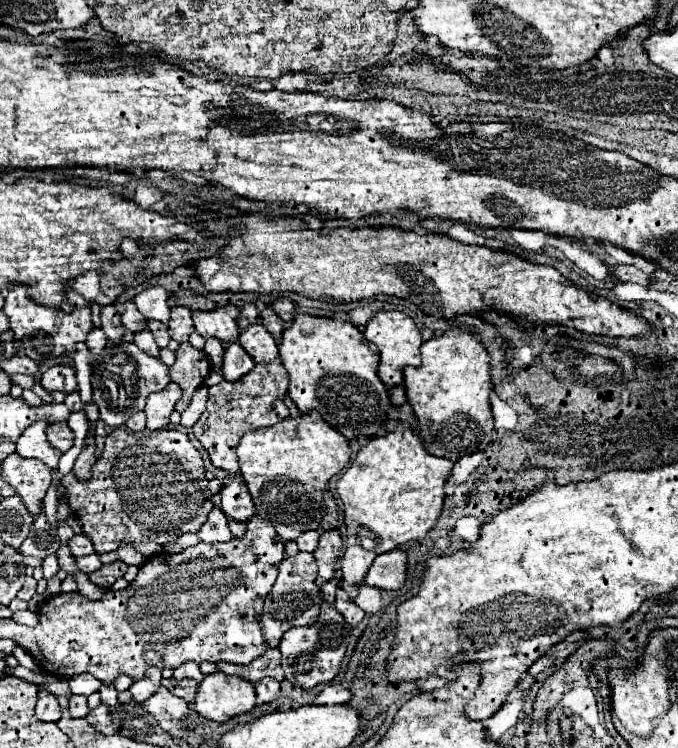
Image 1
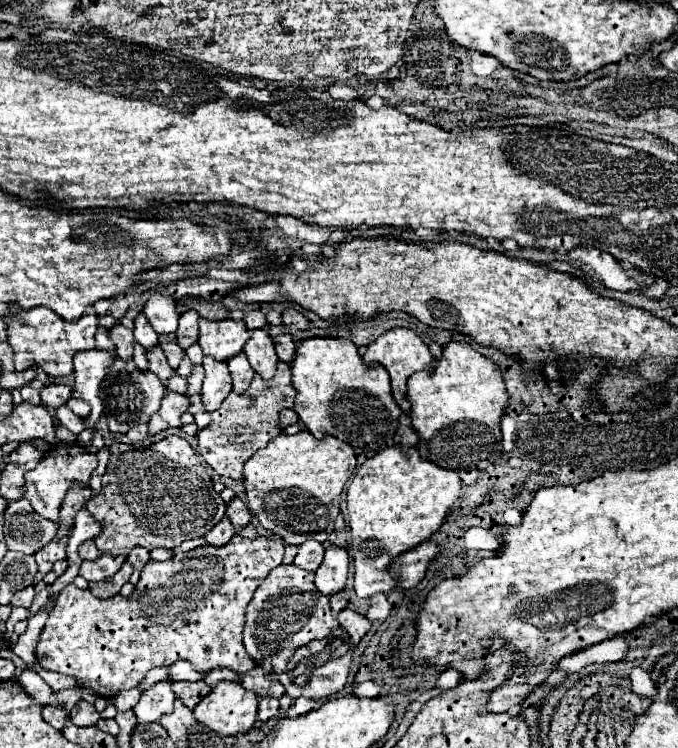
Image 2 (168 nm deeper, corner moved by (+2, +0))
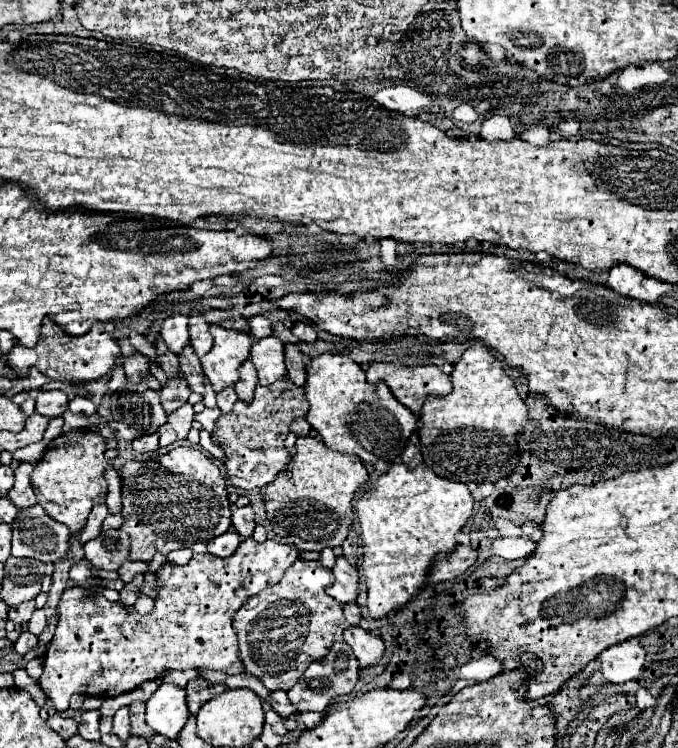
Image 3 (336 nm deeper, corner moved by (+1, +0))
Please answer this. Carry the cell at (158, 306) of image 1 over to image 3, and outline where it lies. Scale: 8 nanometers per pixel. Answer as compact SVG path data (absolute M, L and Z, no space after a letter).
M175 314L161 322L161 338L173 354L181 354L185 346L189 346L189 318Z

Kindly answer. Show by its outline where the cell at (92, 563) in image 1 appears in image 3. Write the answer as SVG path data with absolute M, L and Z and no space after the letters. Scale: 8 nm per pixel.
M125 562L119 568L119 576L123 582L133 582L133 578L137 574L145 574L147 570L149 570L149 564L145 564L145 562Z

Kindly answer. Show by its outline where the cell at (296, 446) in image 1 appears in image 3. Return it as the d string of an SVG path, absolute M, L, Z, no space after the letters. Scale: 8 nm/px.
M297 438L297 456L267 488L265 510L273 532L297 550L337 548L353 524L353 502L367 488L369 472L353 454L331 450L321 438Z

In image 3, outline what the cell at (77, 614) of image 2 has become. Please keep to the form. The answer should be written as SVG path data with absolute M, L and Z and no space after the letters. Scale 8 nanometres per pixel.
M247 538L241 542L237 552L229 558L219 558L213 554L193 554L191 562L185 566L165 564L157 576L161 582L159 596L155 600L155 610L147 616L129 614L121 604L109 602L107 598L85 598L85 590L67 588L59 602L59 624L55 636L47 648L43 674L39 678L41 690L51 698L53 708L59 712L69 710L69 698L73 694L113 698L125 694L147 680L161 678L169 670L187 670L187 668L209 668L225 674L243 672L243 662L237 656L237 634L231 626L233 614L243 606L249 596L273 586L283 578L285 570L297 560L299 552L295 546L279 544L267 540L263 544Z

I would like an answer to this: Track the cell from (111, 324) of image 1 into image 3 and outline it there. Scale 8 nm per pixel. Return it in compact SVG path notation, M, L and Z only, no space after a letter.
M135 354L135 356L125 358L123 368L125 368L125 374L131 382L141 382L141 378L149 374L149 360L141 354Z

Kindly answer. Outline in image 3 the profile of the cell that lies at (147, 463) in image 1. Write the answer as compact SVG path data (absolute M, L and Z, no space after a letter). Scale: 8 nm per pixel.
M177 446L151 462L127 462L119 470L119 476L123 486L121 514L125 516L121 530L131 538L133 560L151 562L155 552L169 554L179 548L191 548L195 542L209 542L211 538L227 532L231 526L231 502L227 498L225 478L221 476L221 470L193 446Z

